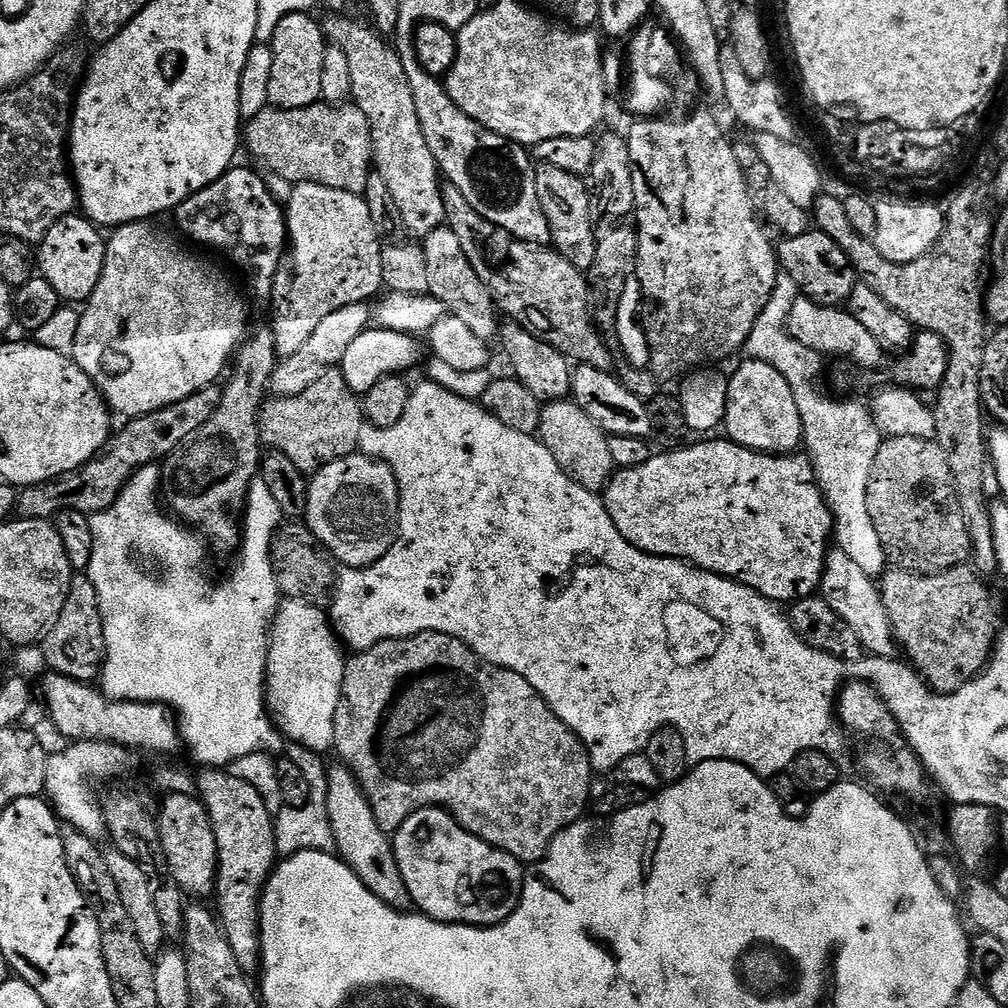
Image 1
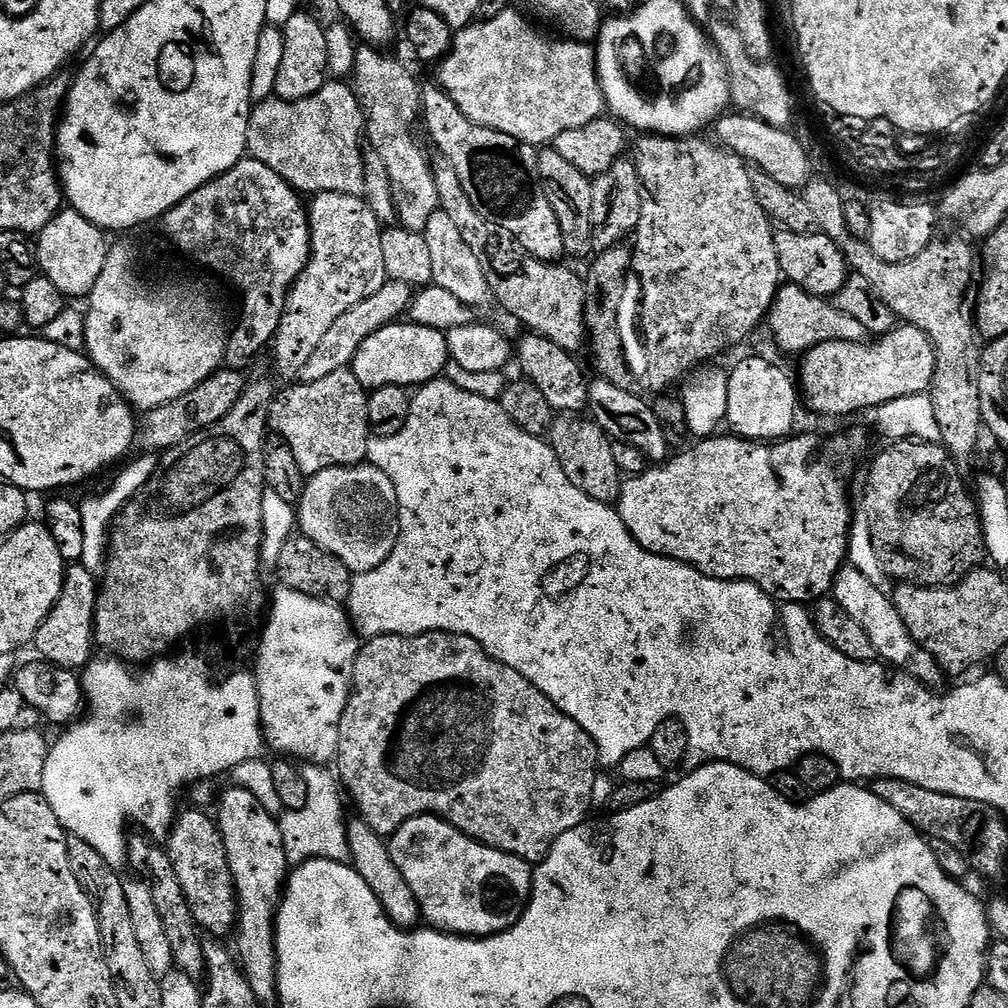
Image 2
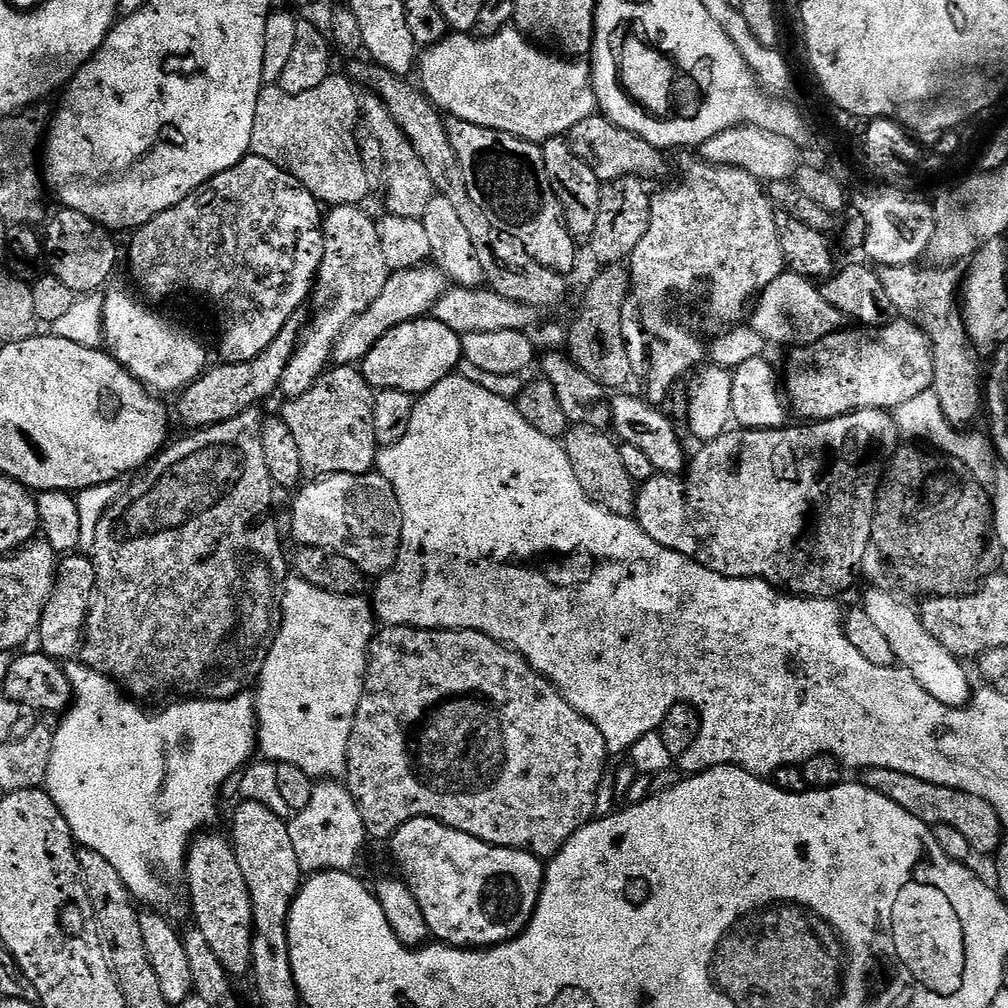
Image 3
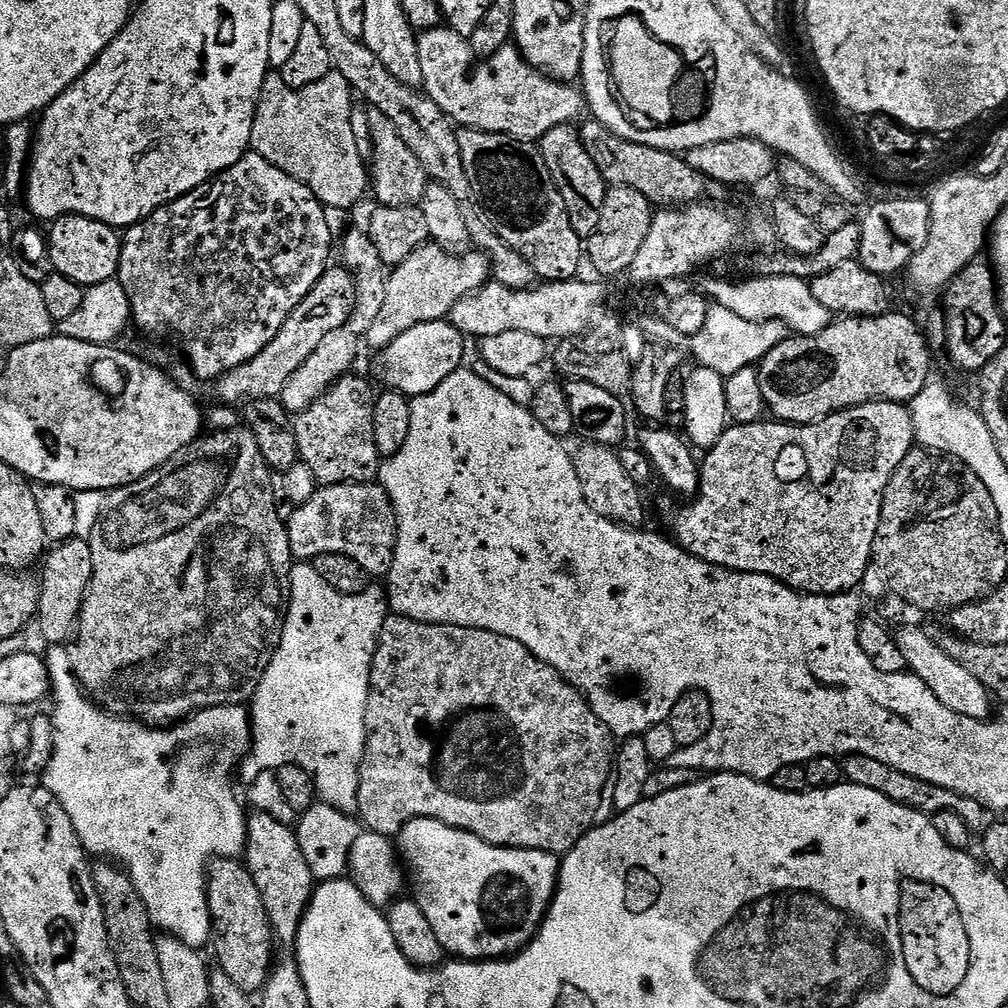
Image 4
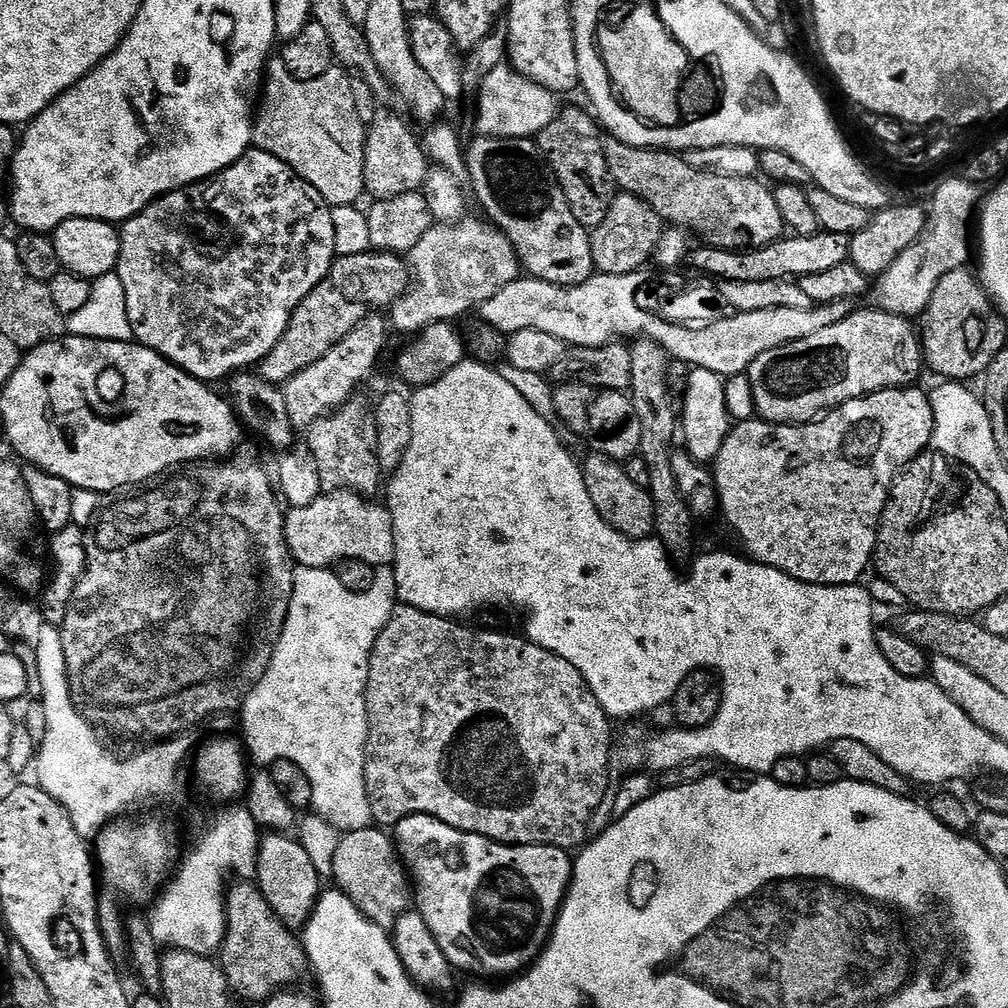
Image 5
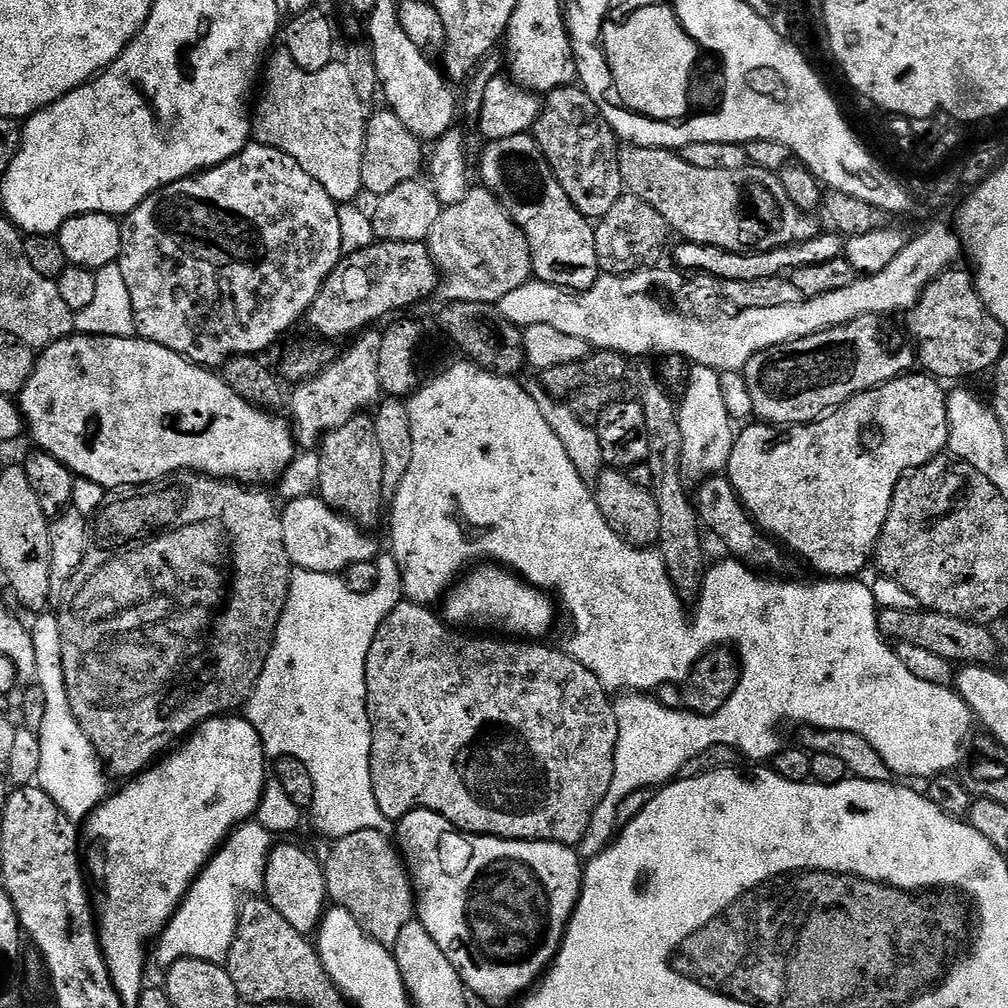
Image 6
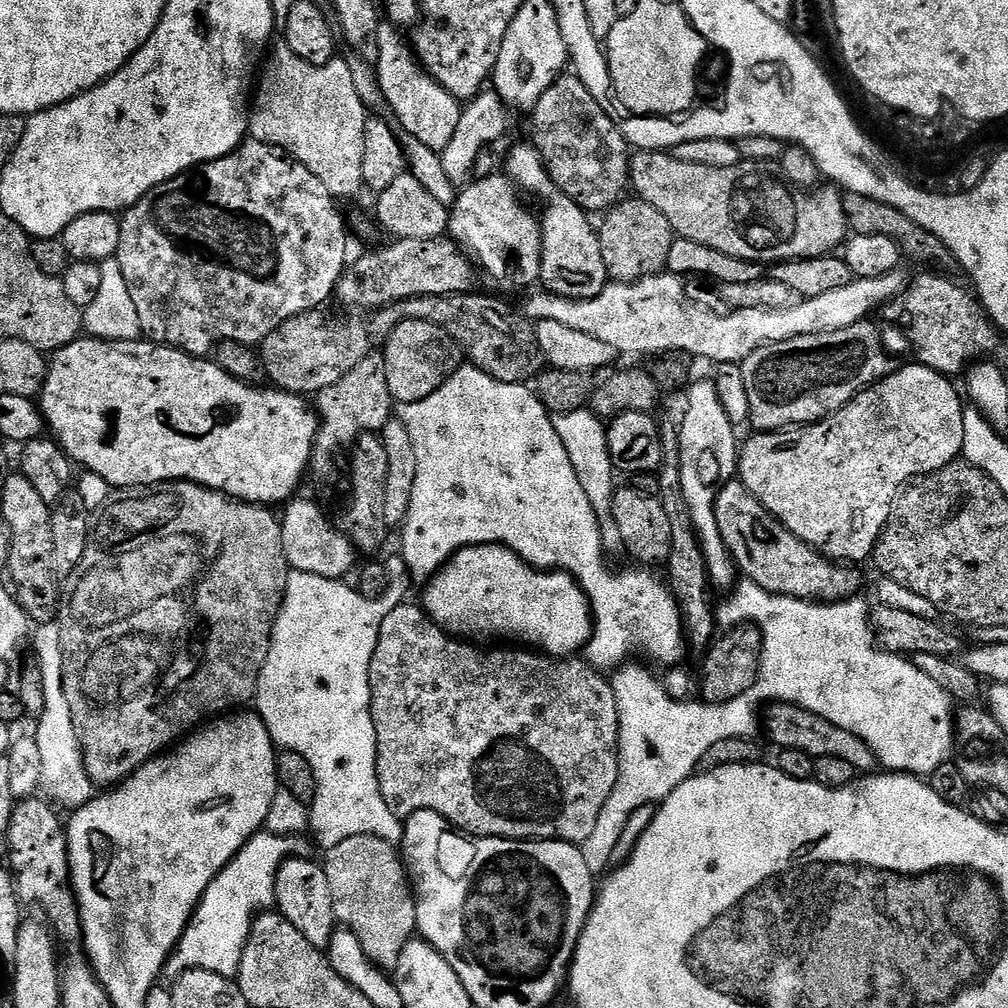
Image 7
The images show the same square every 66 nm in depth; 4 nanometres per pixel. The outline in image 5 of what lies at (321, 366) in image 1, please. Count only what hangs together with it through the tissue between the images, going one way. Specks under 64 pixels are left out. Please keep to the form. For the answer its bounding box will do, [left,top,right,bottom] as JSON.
[390,218,522,334]

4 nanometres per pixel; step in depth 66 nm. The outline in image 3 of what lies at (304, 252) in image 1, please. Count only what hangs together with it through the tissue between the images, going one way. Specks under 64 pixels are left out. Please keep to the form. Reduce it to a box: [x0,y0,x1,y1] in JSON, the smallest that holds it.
[279,204,390,397]

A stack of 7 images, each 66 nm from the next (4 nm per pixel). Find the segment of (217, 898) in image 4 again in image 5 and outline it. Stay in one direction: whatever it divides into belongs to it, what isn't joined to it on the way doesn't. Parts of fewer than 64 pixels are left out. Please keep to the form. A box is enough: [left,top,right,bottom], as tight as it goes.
[218,883,309,1002]

